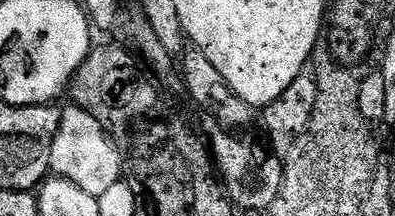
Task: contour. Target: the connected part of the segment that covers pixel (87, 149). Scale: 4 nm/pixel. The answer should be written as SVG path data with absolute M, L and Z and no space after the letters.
M67 106L63 108L61 126L54 138L50 156L51 172L80 186L90 196L98 197L109 190L109 186L120 183L125 172L123 157L119 148L105 129L86 112L84 108Z

